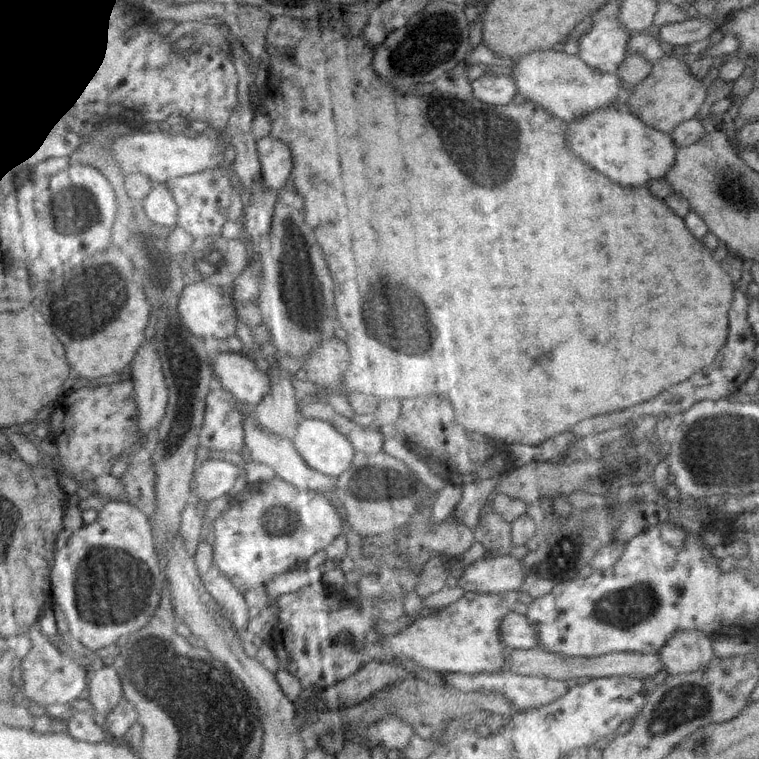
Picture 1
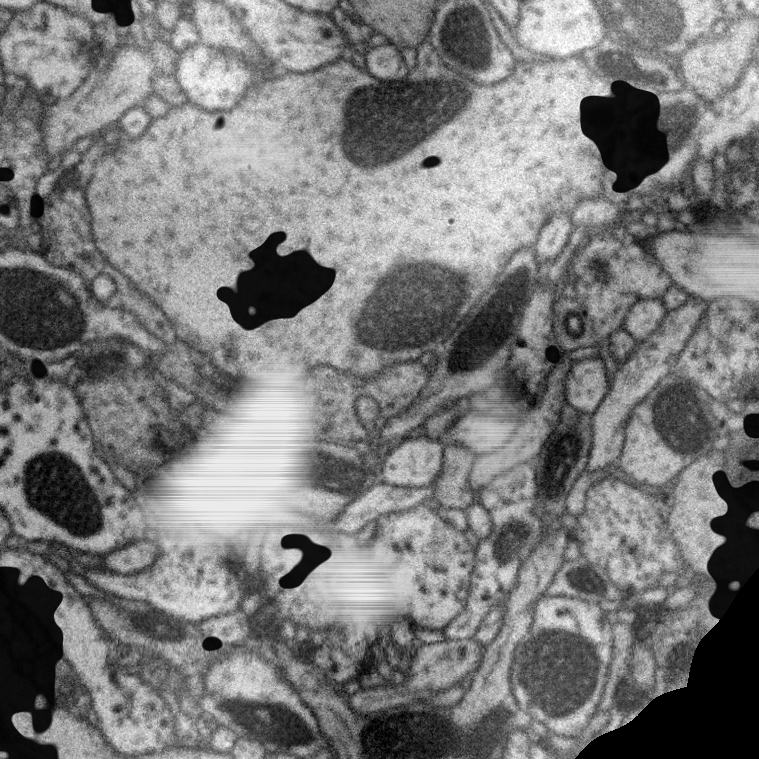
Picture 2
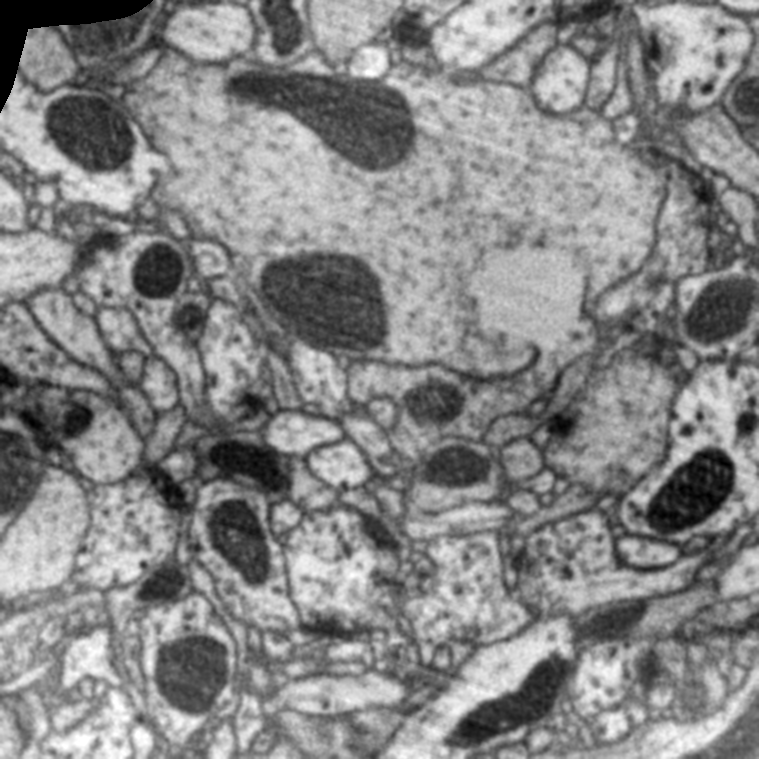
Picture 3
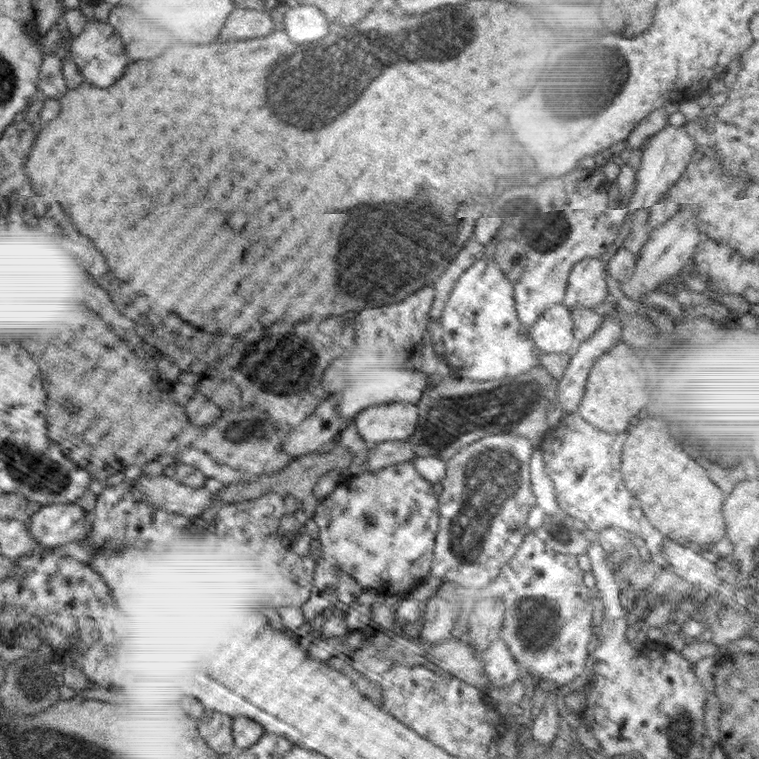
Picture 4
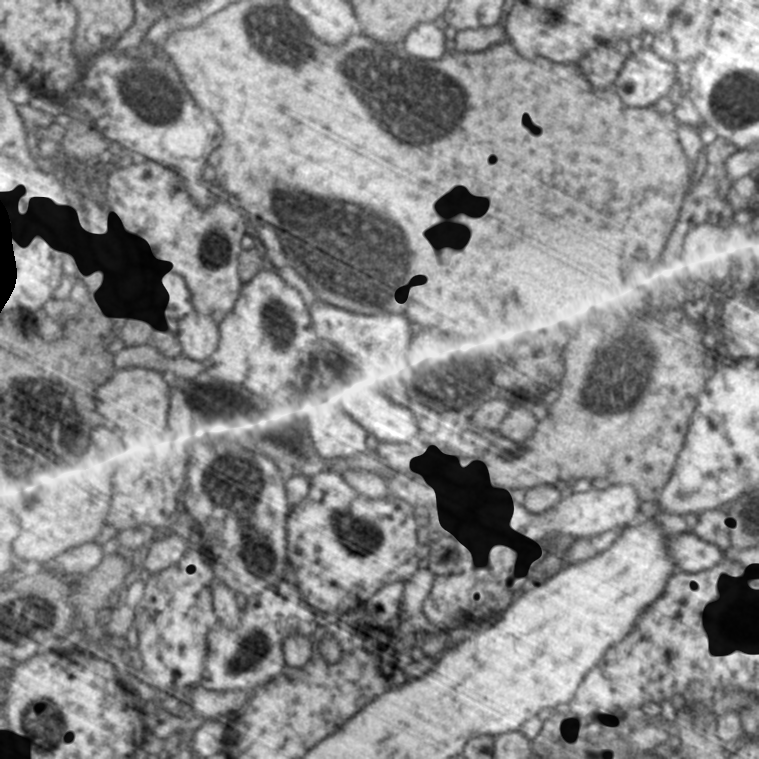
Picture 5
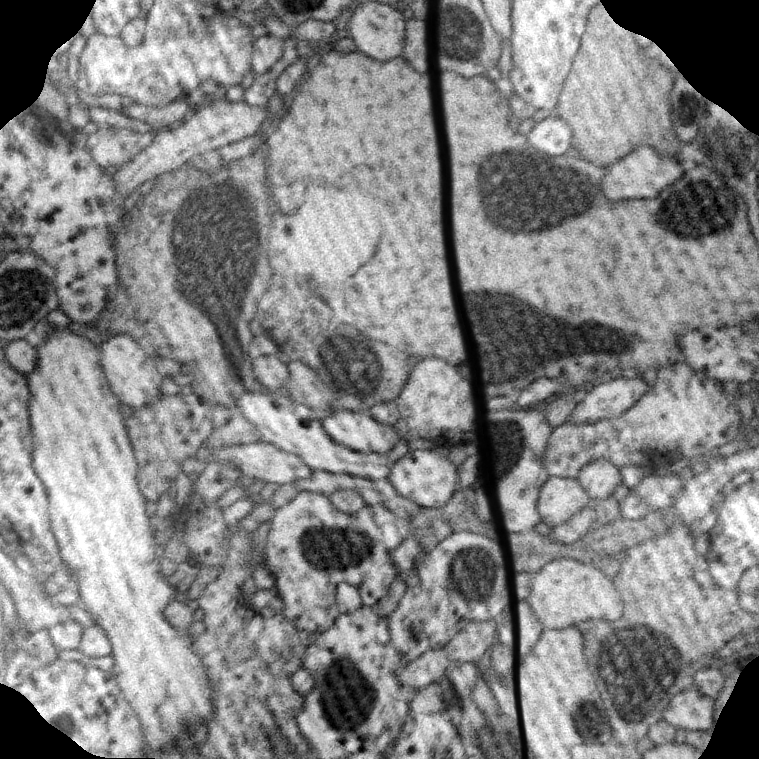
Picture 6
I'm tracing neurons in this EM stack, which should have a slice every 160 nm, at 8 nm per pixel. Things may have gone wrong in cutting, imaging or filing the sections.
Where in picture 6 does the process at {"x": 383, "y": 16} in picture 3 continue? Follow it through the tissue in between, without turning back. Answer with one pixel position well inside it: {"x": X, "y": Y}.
{"x": 616, "y": 99}

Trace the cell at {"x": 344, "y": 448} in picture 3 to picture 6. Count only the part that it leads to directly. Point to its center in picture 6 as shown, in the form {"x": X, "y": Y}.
{"x": 426, "y": 478}

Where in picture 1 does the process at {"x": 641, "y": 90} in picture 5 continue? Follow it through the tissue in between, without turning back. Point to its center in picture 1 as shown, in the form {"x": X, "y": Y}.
{"x": 614, "y": 142}

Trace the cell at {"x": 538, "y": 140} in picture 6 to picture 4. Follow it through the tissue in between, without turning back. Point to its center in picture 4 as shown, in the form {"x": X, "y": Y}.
{"x": 303, "y": 24}

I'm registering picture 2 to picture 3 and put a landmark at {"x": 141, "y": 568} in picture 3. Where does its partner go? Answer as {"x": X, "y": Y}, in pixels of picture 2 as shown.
{"x": 617, "y": 568}

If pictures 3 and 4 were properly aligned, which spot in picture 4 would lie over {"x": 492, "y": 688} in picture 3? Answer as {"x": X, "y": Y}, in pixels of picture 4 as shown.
{"x": 232, "y": 653}

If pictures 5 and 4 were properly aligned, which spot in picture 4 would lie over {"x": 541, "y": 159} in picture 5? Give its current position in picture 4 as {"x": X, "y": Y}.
{"x": 193, "y": 144}

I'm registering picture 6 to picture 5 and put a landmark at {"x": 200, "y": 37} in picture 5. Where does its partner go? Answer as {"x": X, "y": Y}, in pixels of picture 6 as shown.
{"x": 739, "y": 261}

